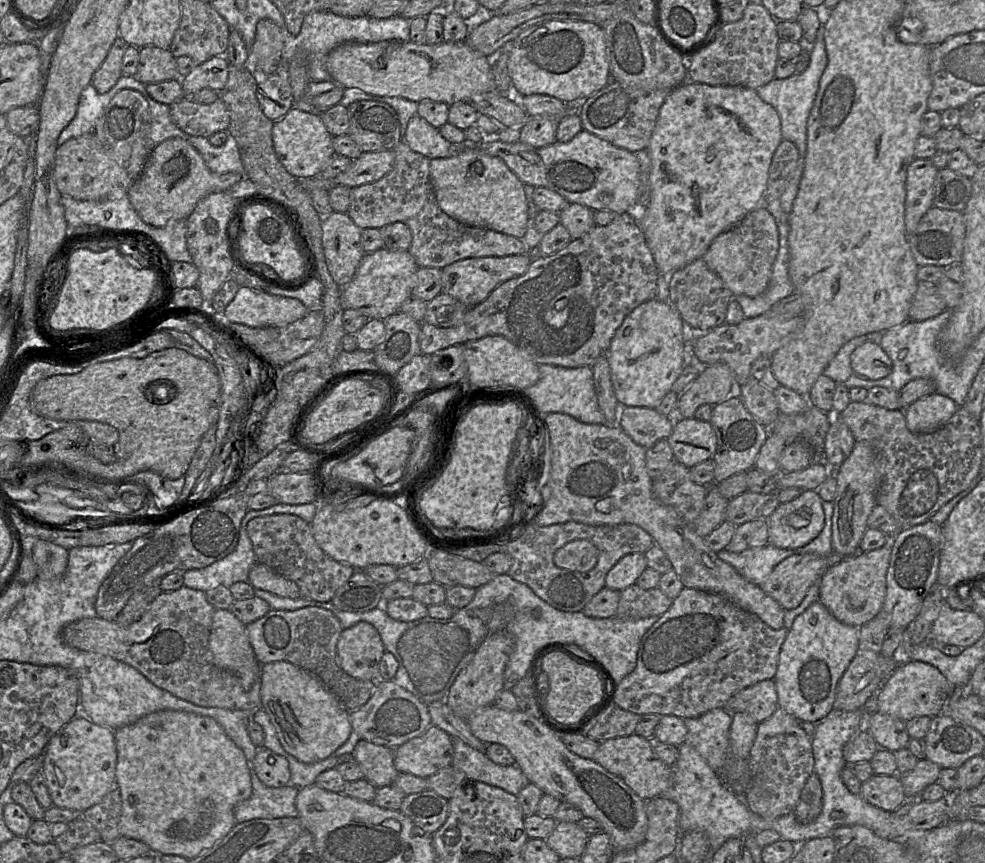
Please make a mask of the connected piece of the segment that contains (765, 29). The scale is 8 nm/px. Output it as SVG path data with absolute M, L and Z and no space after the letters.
M746 3L743 17L733 23L724 23L715 31L712 41L703 50L687 61L688 79L692 82L711 86L743 86L758 89L775 78L780 38L777 21L762 4Z

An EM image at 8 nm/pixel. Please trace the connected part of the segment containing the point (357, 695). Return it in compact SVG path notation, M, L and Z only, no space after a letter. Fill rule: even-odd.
M305 607L294 611L270 610L263 617L246 625L246 629L261 665L287 661L314 673L348 711L360 708L371 697L376 681L353 678L338 664L336 646L343 628L332 612L318 607Z

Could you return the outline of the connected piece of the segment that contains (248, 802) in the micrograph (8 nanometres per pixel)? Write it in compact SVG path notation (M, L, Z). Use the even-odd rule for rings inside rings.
M250 768L252 794L234 809L236 823L253 819L275 819L281 817L298 817L296 797L299 788L288 784L283 787L268 787Z

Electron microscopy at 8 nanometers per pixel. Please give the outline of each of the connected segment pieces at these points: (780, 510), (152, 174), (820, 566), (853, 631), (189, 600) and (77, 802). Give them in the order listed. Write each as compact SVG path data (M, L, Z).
M804 490L800 496L788 503L780 504L767 518L768 541L781 549L803 547L820 535L824 528L823 501L815 490Z
M174 137L154 147L141 175L130 186L128 198L145 223L163 227L169 221L187 219L202 198L227 191L242 179L243 174L212 172L191 144Z
M835 552L828 556L808 553L792 555L778 564L760 587L785 611L797 608L809 588L844 558Z
M820 602L796 617L781 647L774 677L779 707L800 722L819 723L834 710L837 684L859 647L859 628L838 621Z
M182 586L172 592L162 592L142 617L128 627L99 617L84 618L64 626L61 630L61 637L62 641L70 647L110 656L136 668L159 688L198 706L248 712L262 709L260 678L250 689L244 689L240 679L234 673L218 667L213 662L209 648L209 637L215 610L216 608L207 601L205 592Z
M84 715L76 716L54 735L42 757L42 774L54 807L83 813L117 785L114 730L99 726Z

